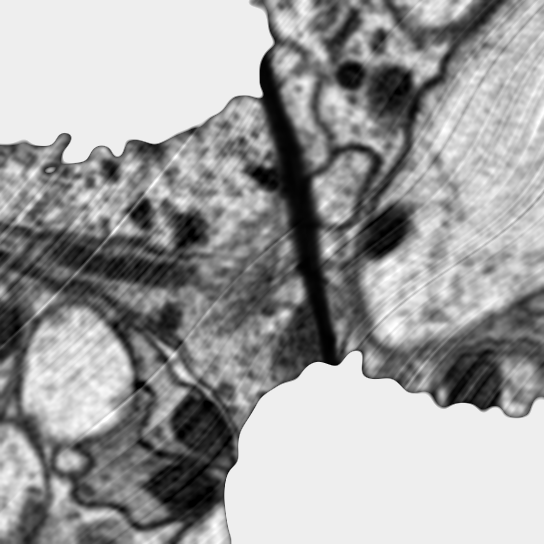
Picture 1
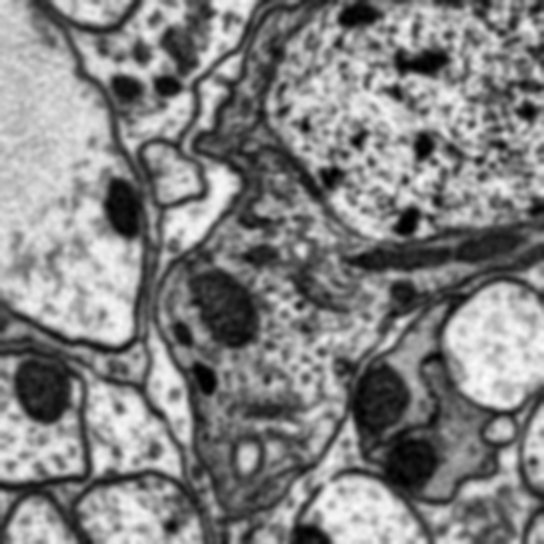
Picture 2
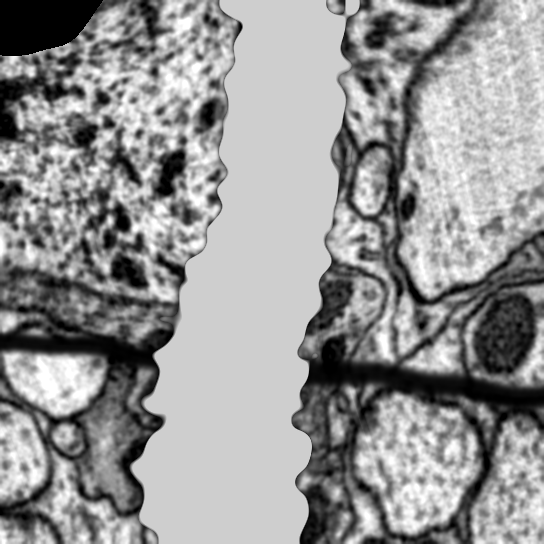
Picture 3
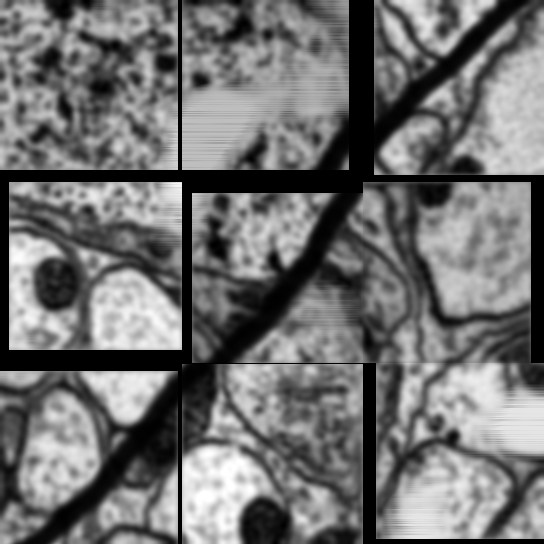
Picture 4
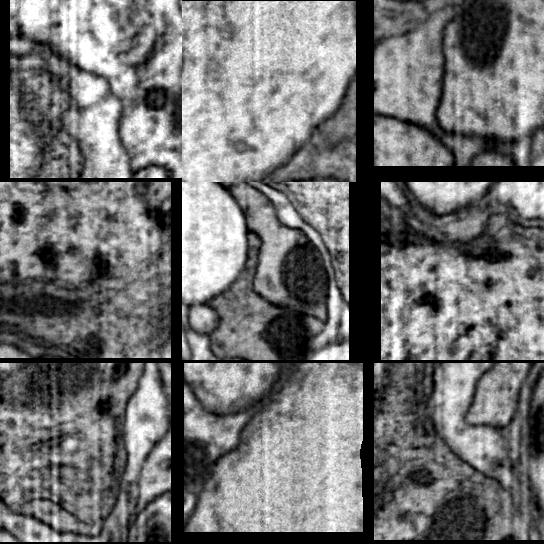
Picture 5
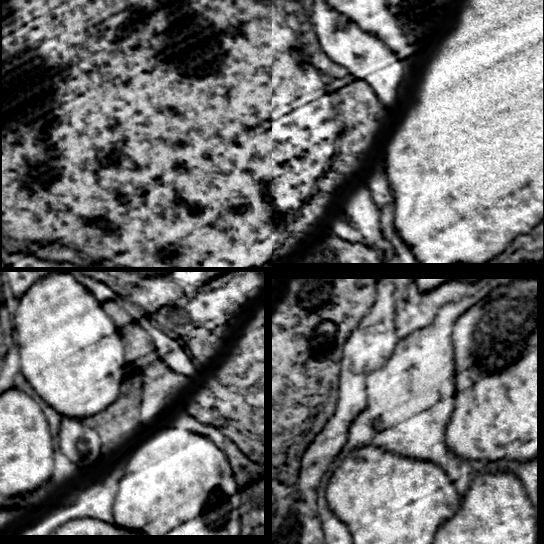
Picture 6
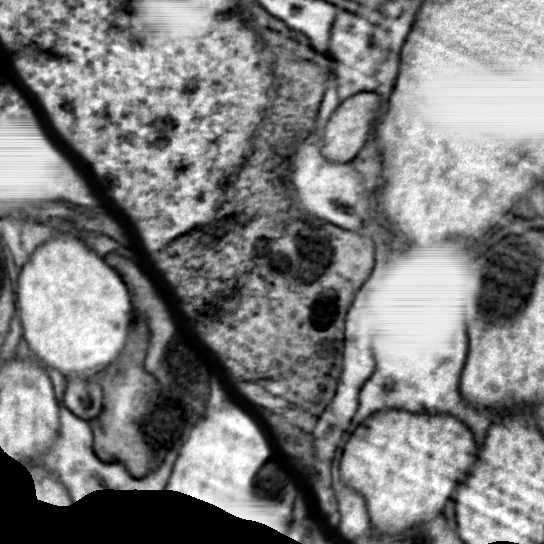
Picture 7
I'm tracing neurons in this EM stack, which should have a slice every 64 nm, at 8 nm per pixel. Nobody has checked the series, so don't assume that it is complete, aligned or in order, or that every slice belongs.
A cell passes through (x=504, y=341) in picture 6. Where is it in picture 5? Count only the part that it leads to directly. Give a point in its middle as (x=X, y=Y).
(x=510, y=59)

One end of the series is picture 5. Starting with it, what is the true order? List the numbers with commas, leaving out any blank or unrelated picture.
5, 1, 2, 4, 3, 7, 6

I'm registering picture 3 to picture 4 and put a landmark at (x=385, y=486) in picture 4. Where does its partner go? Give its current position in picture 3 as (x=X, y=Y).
(x=341, y=454)

